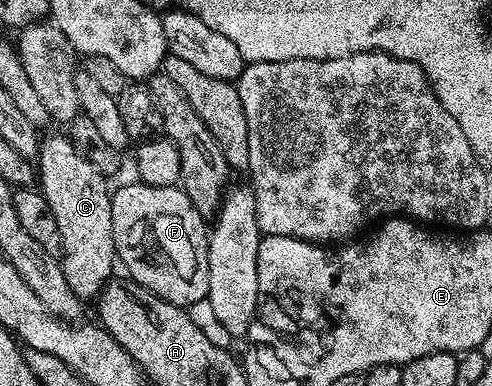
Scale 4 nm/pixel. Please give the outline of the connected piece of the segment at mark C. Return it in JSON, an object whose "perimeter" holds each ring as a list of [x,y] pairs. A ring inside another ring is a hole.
{"perimeter":[[[65,134],[50,135],[41,140],[36,156],[40,190],[45,195],[56,221],[60,225],[62,253],[60,262],[64,278],[76,297],[94,301],[106,290],[116,267],[114,234],[112,233],[111,188],[106,188],[107,176],[102,175],[77,149]]]}

